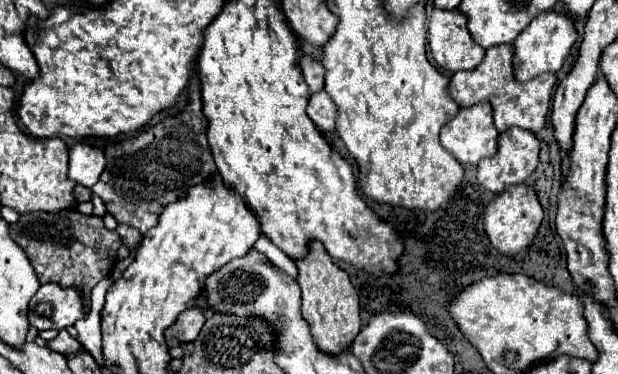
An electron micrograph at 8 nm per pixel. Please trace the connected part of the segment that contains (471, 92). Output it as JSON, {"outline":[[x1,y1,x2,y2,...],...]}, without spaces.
{"outline":[[495,45,487,49,485,59,473,71,459,71,451,77,449,93,459,103,459,107,471,107,477,101,489,101,493,107,495,127,499,131,511,127,523,127,527,131,541,131,547,125,547,113,551,103,551,93,557,83,555,73,541,73,529,81,517,81,513,73,513,45]]}

